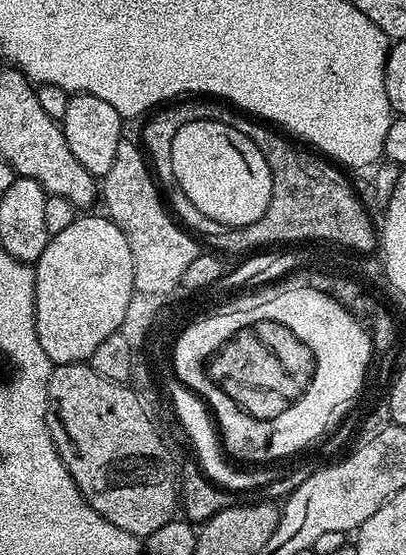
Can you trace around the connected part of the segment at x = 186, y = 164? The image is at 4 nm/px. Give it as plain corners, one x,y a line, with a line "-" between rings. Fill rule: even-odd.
200,120
180,126
172,140
172,170
180,190
188,196
188,202
227,229
243,228
266,215
272,198
272,174
268,162
264,162
264,154
260,154
250,136
240,134
240,130
223,121

